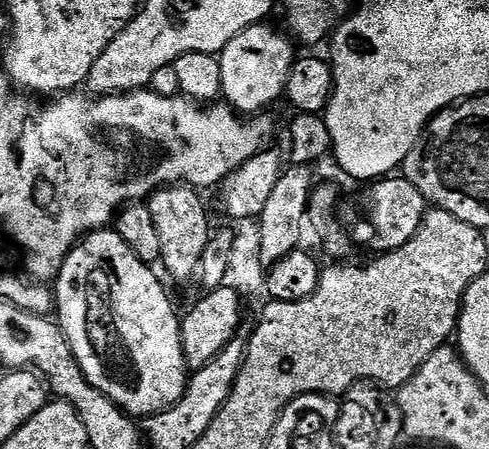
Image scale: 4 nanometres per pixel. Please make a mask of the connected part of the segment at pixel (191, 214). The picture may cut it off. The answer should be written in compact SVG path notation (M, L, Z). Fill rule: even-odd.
M165 186L151 194L148 201L156 231L160 232L160 265L170 272L174 281L190 281L193 277L195 280L202 267L203 253L212 236L208 213L201 197L191 186Z

